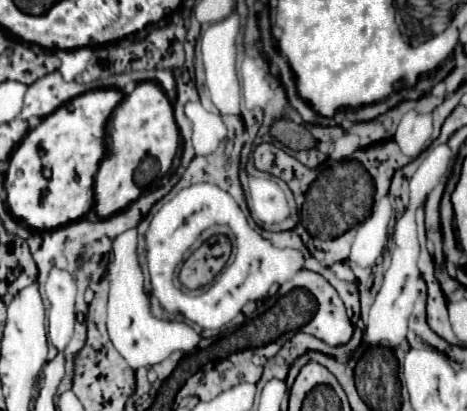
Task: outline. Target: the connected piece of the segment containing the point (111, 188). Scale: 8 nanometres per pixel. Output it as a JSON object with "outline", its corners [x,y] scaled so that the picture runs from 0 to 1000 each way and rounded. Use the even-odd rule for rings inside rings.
{"outline":[[[328,197],[298,202],[285,226],[268,231],[263,246],[242,265],[229,304],[225,333],[225,382],[212,397],[203,421],[203,518],[212,528],[233,528],[255,518],[259,509],[276,504],[285,489],[302,479],[302,455],[293,455],[285,421],[298,397],[319,377],[345,397],[345,421],[370,397],[383,353],[383,314],[370,290],[370,260],[358,246],[349,217]]]}

